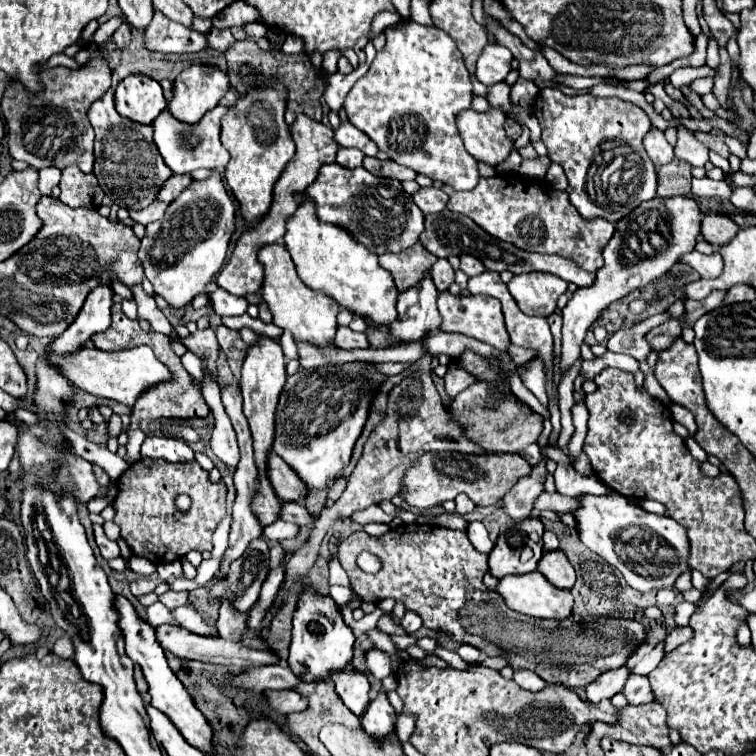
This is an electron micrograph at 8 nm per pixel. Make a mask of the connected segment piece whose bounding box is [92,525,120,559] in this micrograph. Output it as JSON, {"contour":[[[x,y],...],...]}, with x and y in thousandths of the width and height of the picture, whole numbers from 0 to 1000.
{"contour":[[[122,694],[124,697],[124,710],[127,710],[127,721],[132,726],[132,734],[138,739],[148,739],[148,737],[156,737],[159,734],[159,726],[156,726],[156,718],[146,716],[138,705],[135,705],[135,694]]]}

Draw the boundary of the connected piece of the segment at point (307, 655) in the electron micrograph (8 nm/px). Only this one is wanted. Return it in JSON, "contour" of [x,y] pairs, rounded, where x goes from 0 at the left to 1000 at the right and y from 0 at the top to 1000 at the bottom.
{"contour":[[[402,779],[394,790],[389,819],[386,819],[386,853],[381,880],[392,893],[397,893],[405,903],[421,901],[434,896],[437,890],[452,888],[466,874],[466,856],[468,856],[468,837],[455,824],[452,811],[439,790],[429,790],[415,779]]]}

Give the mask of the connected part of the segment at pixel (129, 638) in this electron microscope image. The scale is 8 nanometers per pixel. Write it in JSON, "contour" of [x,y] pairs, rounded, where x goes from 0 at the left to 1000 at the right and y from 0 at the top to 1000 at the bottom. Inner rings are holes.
{"contour":[[[153,787],[153,808],[159,813],[156,824],[159,824],[159,835],[164,840],[164,848],[167,848],[167,866],[177,877],[183,877],[188,882],[190,896],[193,896],[193,901],[198,906],[198,922],[201,922],[198,930],[225,948],[225,954],[235,962],[235,967],[243,972],[243,978],[251,985],[257,985],[259,991],[267,991],[267,993],[278,993],[280,991],[280,983],[278,983],[278,978],[280,978],[280,962],[272,956],[270,946],[257,935],[254,922],[246,917],[243,906],[235,901],[235,896],[222,882],[220,869],[217,869],[217,858],[212,856],[212,848],[206,845],[204,829],[196,827],[190,819],[185,819],[180,813],[175,798],[167,790]]]}

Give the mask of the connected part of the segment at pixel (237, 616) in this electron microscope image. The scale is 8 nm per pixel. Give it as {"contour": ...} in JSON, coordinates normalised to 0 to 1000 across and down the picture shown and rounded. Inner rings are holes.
{"contour":[[[304,795],[291,800],[291,816],[286,821],[286,832],[294,845],[317,851],[317,837],[325,837],[325,811],[315,811]]]}

